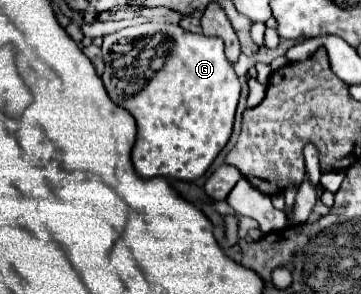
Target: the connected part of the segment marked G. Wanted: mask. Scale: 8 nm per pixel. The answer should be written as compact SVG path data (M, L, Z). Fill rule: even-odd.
M139 23L103 37L101 49L105 59L105 73L101 79L107 93L119 107L133 113L137 121L137 141L133 145L133 165L137 173L141 177L199 179L231 137L235 107L241 93L233 65L223 53L223 41L219 37L189 33L179 25Z

